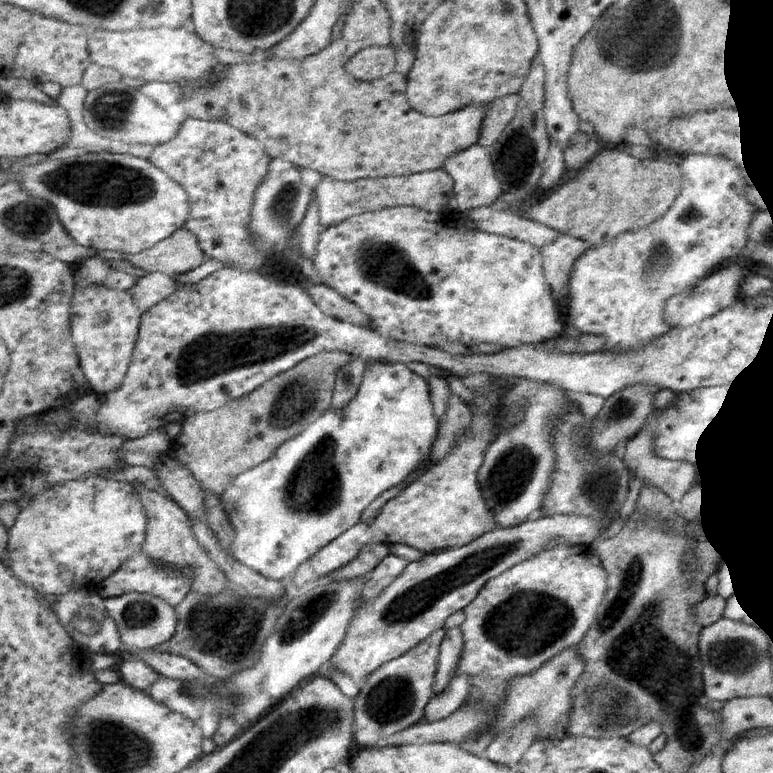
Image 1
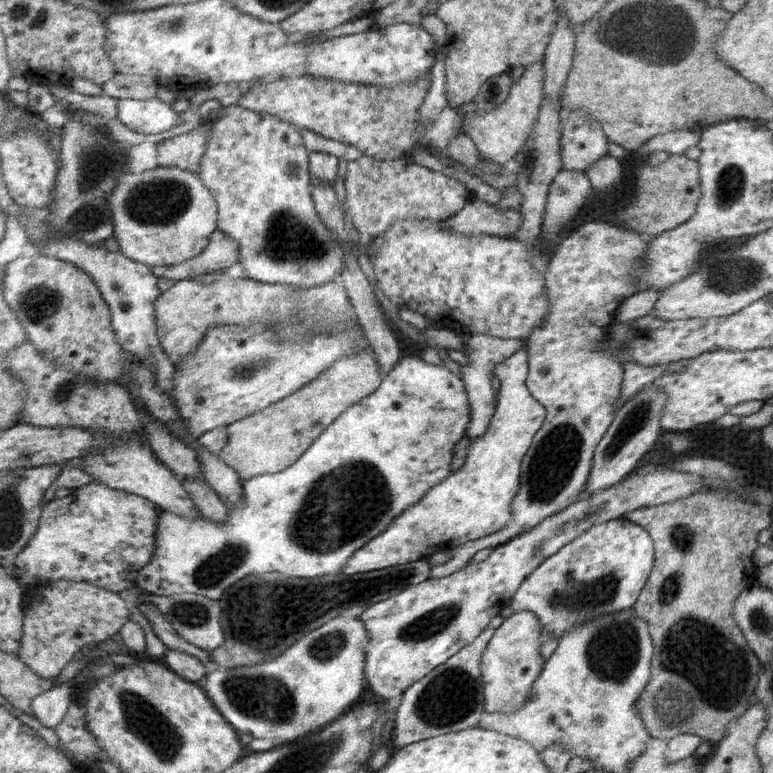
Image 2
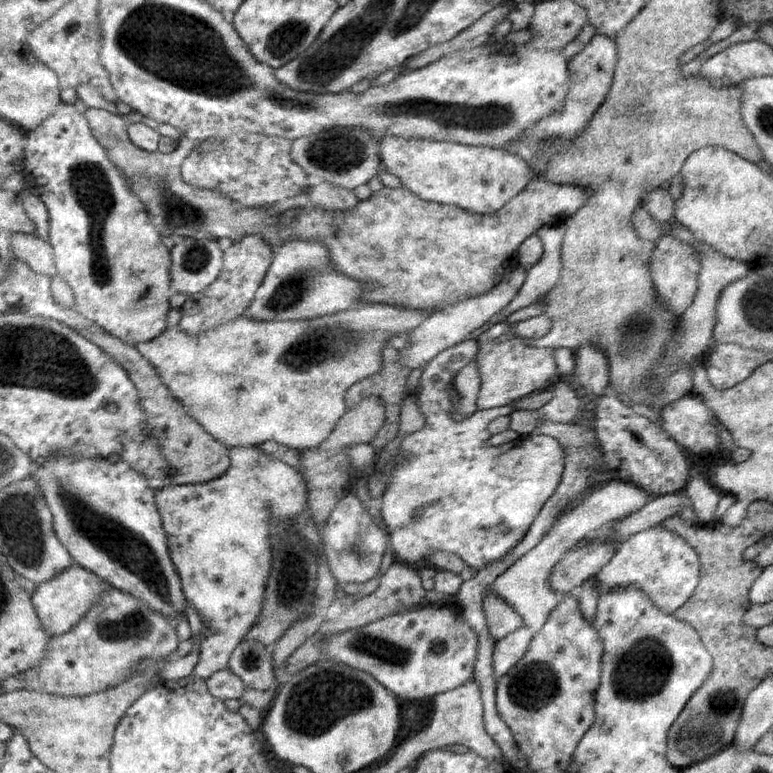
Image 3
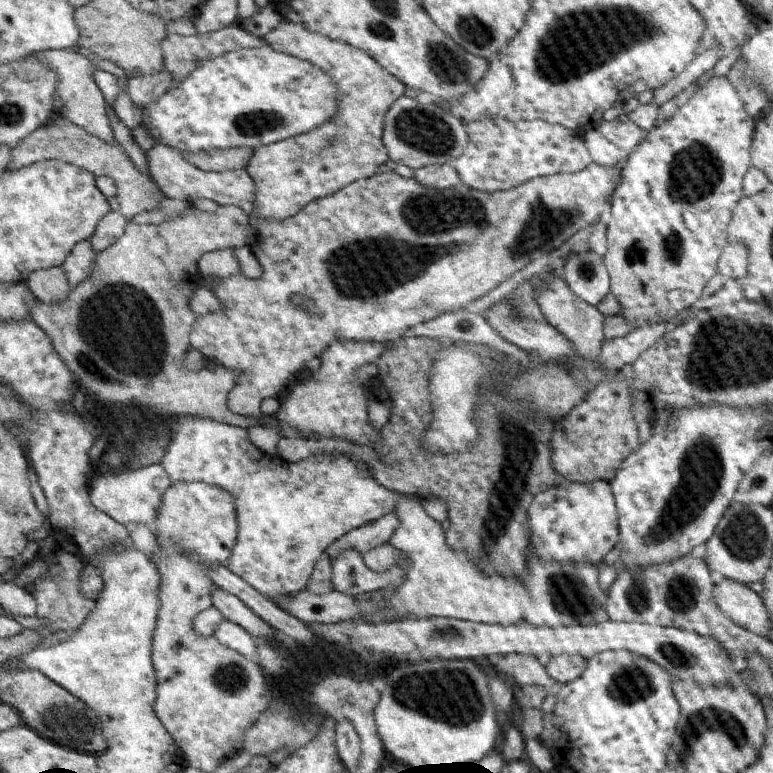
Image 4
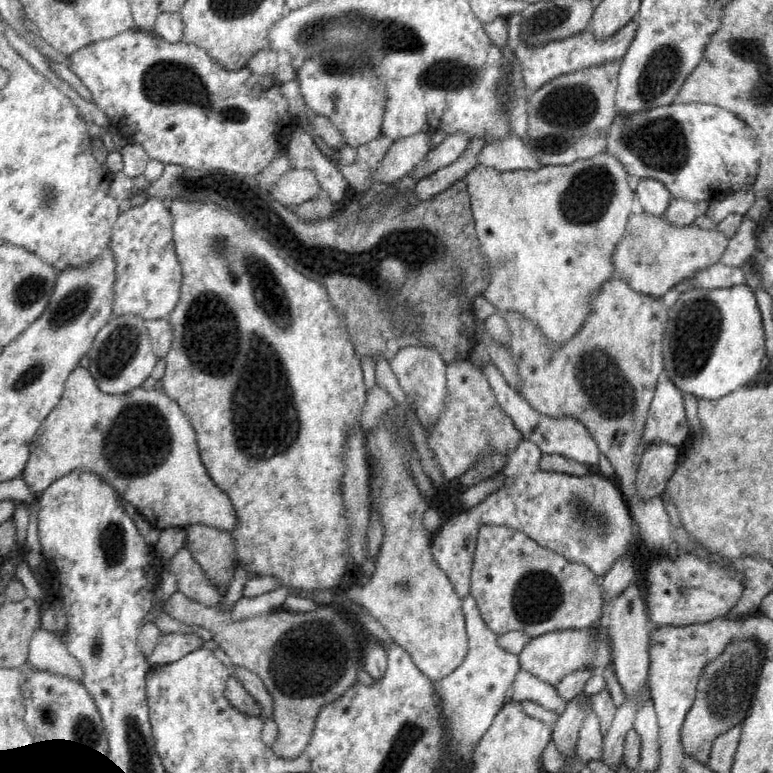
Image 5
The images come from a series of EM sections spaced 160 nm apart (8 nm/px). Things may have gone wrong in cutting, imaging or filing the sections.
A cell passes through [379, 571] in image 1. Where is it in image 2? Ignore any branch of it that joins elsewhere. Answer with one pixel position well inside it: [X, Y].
[581, 384]

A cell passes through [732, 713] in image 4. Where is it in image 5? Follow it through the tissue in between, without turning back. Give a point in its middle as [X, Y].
[764, 68]

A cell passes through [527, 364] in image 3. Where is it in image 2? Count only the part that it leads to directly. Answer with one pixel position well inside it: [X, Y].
[485, 352]

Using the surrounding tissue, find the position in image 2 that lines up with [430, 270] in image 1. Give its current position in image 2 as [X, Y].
[448, 276]

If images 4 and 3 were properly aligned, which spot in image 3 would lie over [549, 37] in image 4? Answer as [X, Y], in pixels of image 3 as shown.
[216, 49]

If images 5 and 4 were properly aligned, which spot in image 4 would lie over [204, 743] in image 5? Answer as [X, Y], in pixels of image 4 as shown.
[16, 217]

